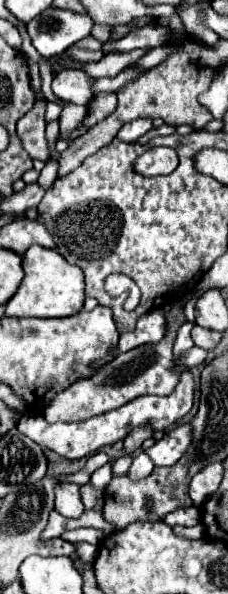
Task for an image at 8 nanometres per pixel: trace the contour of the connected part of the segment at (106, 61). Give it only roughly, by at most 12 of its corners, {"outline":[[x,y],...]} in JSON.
{"outline":[[147,49],[107,53],[101,61],[81,65],[65,59],[65,67],[81,67],[95,77],[115,77]]}

